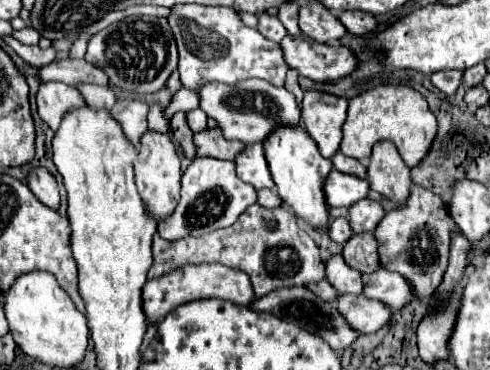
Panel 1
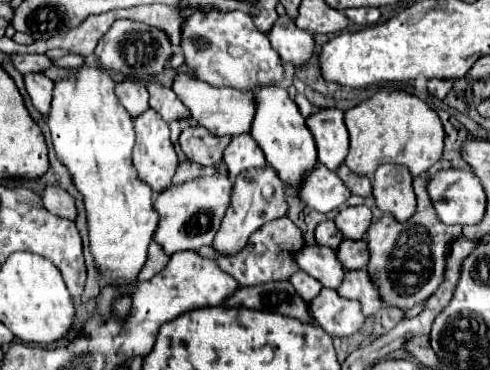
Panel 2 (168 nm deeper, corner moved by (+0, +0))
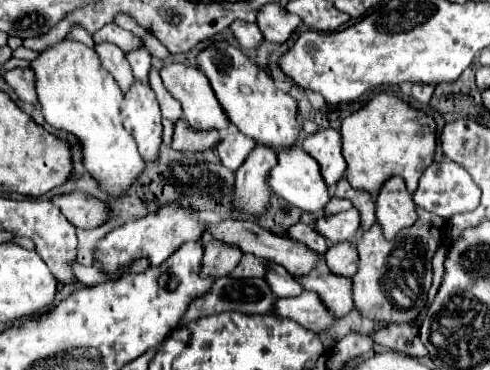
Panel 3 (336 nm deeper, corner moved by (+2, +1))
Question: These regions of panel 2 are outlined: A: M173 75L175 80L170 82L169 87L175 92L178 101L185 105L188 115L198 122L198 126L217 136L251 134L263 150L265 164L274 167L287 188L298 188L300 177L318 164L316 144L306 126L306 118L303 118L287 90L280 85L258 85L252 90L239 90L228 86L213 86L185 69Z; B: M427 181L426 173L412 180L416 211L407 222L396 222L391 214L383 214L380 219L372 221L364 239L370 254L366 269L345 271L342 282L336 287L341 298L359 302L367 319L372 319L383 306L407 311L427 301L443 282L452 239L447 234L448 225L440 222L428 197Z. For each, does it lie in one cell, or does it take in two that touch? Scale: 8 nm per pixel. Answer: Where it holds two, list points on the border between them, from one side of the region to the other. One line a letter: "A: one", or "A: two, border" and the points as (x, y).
A: two, border (252, 90), (255, 109), (248, 132)
B: two, border (366, 269), (370, 280), (379, 294), (379, 300), (384, 305)

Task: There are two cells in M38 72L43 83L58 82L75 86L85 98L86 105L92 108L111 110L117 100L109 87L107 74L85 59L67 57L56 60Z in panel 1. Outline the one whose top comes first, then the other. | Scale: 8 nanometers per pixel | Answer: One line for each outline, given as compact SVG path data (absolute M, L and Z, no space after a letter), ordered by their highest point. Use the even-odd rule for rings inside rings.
M70 58L56 60L40 69L39 75L43 83L58 82L77 86L79 84L96 84L109 87L110 80L103 70L85 59Z
M79 84L75 87L81 92L83 98L85 98L86 105L90 105L92 108L98 110L103 108L111 110L117 100L113 93L114 91L107 86Z

